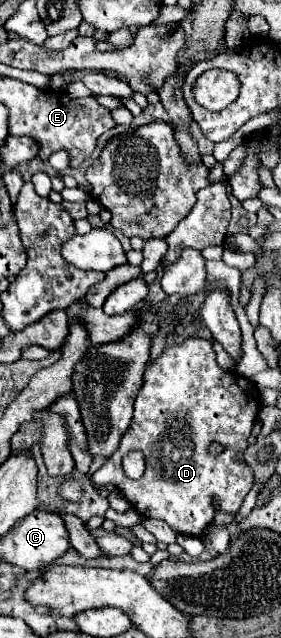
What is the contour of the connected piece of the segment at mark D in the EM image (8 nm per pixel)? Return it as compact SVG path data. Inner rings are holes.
M188 337L182 345L168 345L162 355L146 367L144 385L134 401L132 423L122 435L120 447L114 451L114 457L110 457L92 475L92 483L96 487L112 483L122 495L126 495L126 499L142 517L166 521L176 533L200 537L212 525L216 509L238 511L244 497L252 489L252 471L250 465L244 463L242 455L248 447L246 439L250 437L252 425L258 417L258 407L260 399L256 385L236 373L222 371L216 363L216 353L210 341ZM212 441L218 441L224 447L218 457L208 455L208 445ZM134 449L144 451L146 457L146 471L138 481L128 479L122 471L122 455Z

